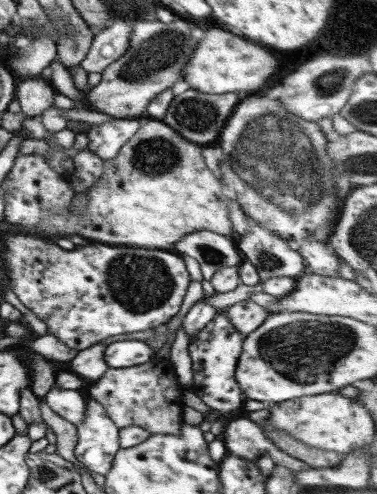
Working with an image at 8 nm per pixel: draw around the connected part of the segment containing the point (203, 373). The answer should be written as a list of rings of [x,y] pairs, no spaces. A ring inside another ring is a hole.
[[[218,310],[214,319],[194,334],[188,346],[192,360],[193,384],[190,387],[216,415],[230,413],[241,407],[243,391],[235,378],[236,366],[242,351],[245,335],[228,319],[226,310]]]

